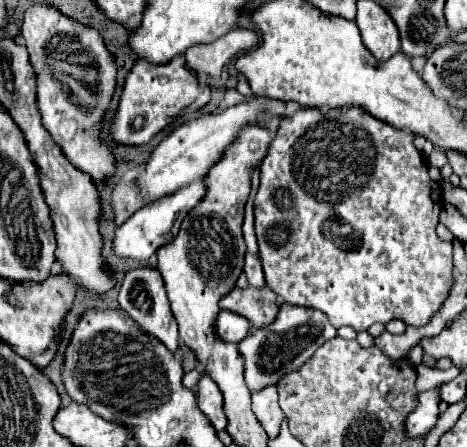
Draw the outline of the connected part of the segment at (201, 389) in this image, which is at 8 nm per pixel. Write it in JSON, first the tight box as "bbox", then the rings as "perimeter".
{"bbox":[197,372,227,430],"perimeter":[[[207,372],[201,374],[197,384],[197,404],[199,410],[211,420],[215,430],[225,430],[227,420],[223,414],[223,396]]]}

